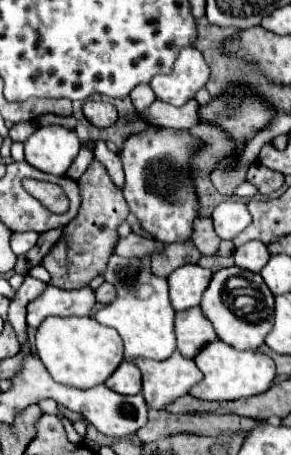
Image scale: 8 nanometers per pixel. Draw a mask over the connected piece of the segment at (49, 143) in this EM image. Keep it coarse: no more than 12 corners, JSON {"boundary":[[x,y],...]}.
{"boundary":[[39,127],[23,145],[25,161],[65,175],[81,149],[77,133]]}

